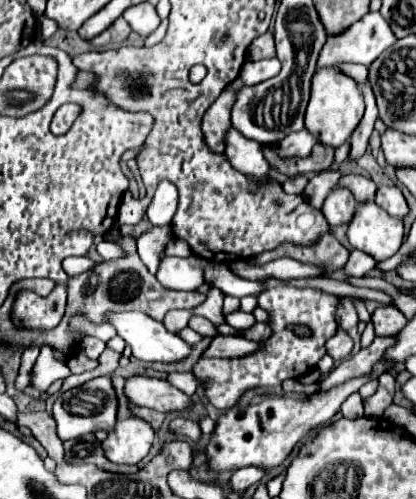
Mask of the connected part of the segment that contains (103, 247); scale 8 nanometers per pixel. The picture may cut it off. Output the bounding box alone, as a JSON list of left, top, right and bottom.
[97,240,123,260]

